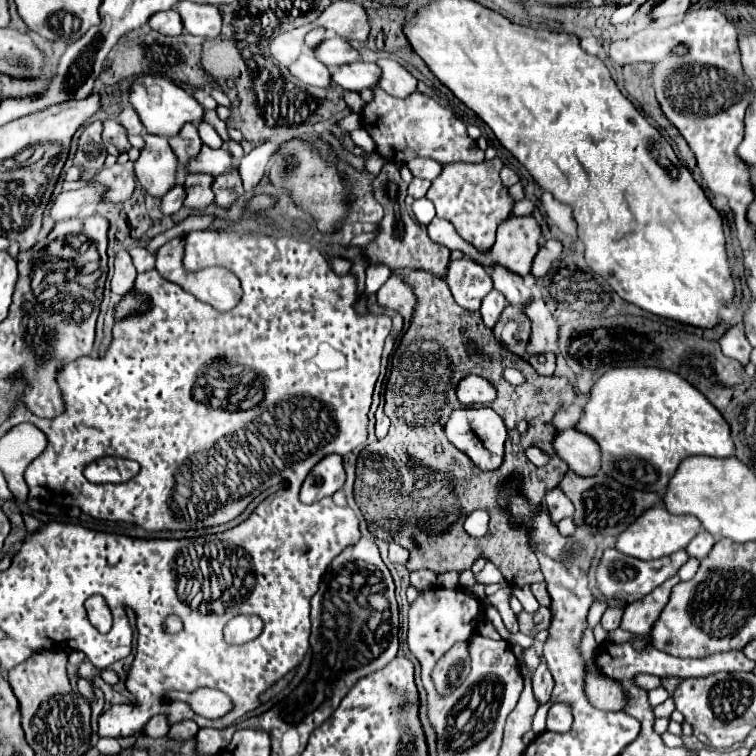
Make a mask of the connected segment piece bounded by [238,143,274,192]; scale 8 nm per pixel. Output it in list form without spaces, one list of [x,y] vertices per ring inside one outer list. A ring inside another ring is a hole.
[[[260,143],[258,147],[254,147],[248,155],[244,155],[240,159],[238,171],[240,171],[243,187],[247,192],[252,191],[260,183],[260,179],[264,177],[270,153],[274,153],[274,145],[272,143]]]

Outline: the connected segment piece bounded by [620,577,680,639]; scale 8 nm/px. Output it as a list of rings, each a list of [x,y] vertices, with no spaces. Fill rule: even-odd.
[[[672,577],[672,579],[664,581],[652,593],[648,593],[646,597],[630,603],[626,607],[626,611],[624,611],[620,629],[628,631],[628,633],[632,633],[636,637],[648,639],[650,637],[650,631],[652,631],[652,625],[658,621],[664,605],[668,603],[670,591],[672,591],[672,587],[676,583],[680,583],[680,579],[678,577]]]

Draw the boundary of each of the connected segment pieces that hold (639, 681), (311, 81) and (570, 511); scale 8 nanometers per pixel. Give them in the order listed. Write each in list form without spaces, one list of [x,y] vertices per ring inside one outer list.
[[[648,674],[637,675],[634,678],[634,683],[636,683],[636,686],[640,688],[642,687],[643,689],[646,689],[647,691],[661,686],[660,678],[653,675],[648,675]]]
[[[304,53],[300,55],[300,59],[288,67],[290,73],[300,79],[306,85],[316,85],[316,87],[328,87],[332,83],[330,79],[330,71],[324,63],[320,63],[314,55]]]
[[[560,487],[550,489],[550,491],[544,495],[544,503],[548,505],[550,517],[552,517],[554,523],[558,523],[558,521],[564,519],[564,517],[572,517],[572,515],[574,515],[574,505],[572,505],[572,501],[564,495],[564,491],[562,491]]]

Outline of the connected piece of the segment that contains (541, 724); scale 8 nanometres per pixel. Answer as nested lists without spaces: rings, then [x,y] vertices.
[[[546,703],[546,705],[540,705],[540,707],[538,707],[538,711],[536,711],[536,715],[534,715],[534,723],[532,723],[534,735],[540,735],[540,733],[544,731],[544,727],[546,727],[546,709],[548,709],[550,705],[552,705],[552,703]]]

